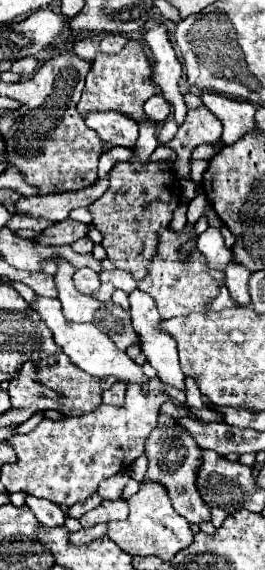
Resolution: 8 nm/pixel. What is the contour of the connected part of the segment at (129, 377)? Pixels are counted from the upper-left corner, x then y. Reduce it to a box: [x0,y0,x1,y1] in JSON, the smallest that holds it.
[29,296,149,386]

